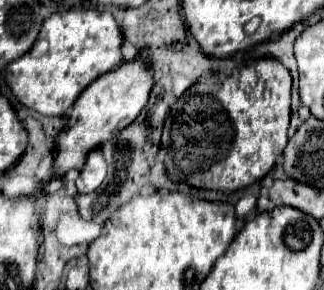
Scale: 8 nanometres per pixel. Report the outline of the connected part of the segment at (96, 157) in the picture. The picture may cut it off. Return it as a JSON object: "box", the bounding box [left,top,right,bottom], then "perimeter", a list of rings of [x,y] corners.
{"box":[76,151,106,193],"perimeter":[[[92,151],[90,157],[86,159],[86,165],[82,167],[82,171],[76,179],[78,193],[92,193],[94,189],[100,187],[104,177],[106,177],[106,161],[100,151]]]}

